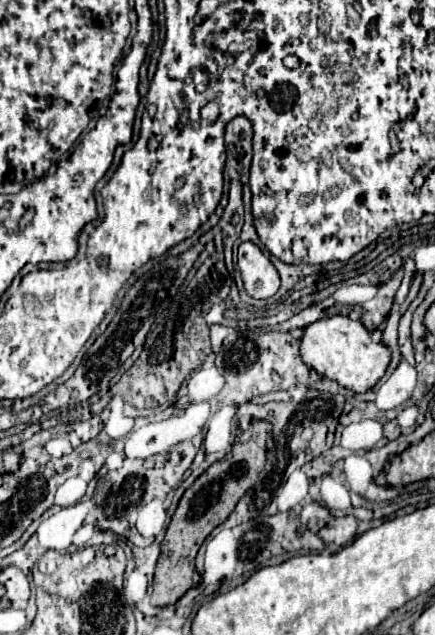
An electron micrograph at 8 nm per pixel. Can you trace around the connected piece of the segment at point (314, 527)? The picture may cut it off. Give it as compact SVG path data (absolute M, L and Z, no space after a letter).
M317 502L307 504L307 506L303 508L303 512L301 512L301 524L303 524L305 528L309 528L311 532L319 532L319 530L329 522L329 518L331 518L329 510L327 510L325 506L317 504Z

